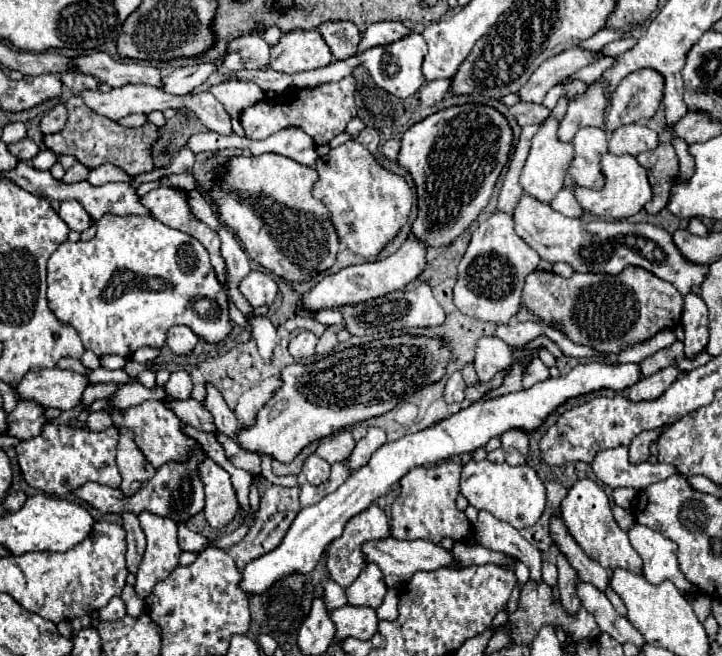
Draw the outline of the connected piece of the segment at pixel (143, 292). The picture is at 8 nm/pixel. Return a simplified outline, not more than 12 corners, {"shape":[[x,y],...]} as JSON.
{"shape":[[104,216],[48,260],[48,300],[96,356],[232,332],[196,238]]}

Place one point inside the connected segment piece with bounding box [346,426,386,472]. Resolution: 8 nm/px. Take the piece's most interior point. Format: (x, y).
(375, 438)

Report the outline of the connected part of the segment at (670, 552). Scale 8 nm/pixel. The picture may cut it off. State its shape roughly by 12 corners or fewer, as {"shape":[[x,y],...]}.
{"shape":[[640,524],[632,548],[650,584],[670,580],[684,594],[698,590],[684,578],[678,546]]}

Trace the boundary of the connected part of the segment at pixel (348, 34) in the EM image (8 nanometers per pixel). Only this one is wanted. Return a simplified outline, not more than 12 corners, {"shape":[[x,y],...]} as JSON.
{"shape":[[350,22],[318,28],[336,60],[358,52],[360,30]]}

